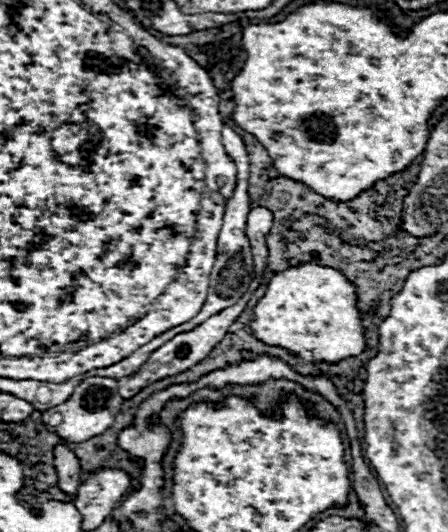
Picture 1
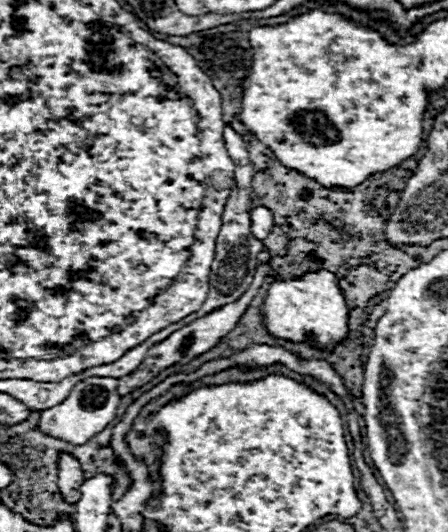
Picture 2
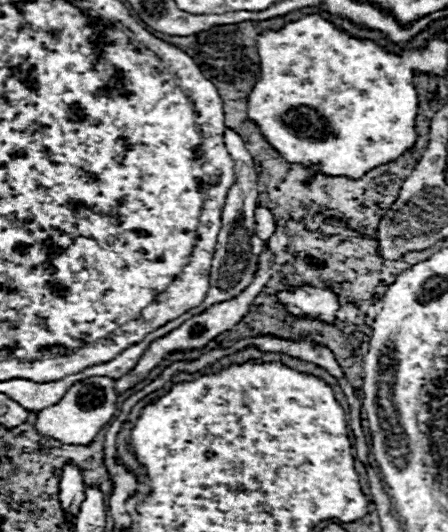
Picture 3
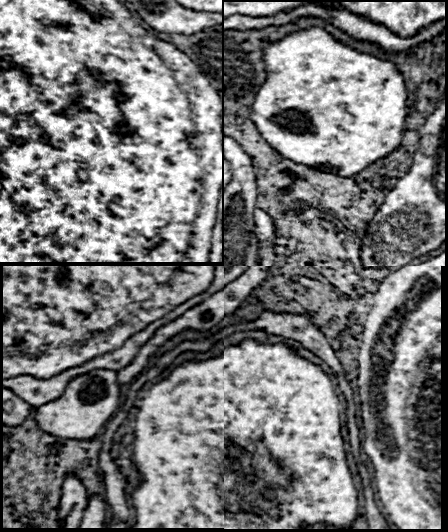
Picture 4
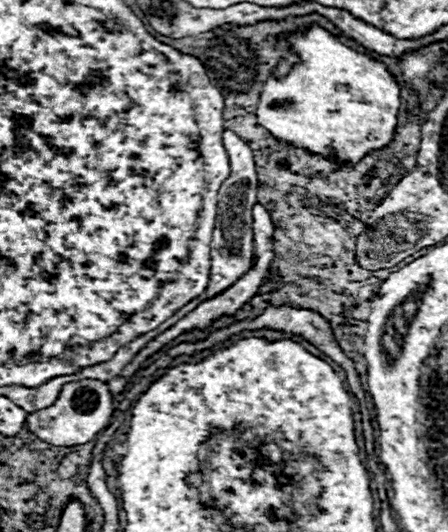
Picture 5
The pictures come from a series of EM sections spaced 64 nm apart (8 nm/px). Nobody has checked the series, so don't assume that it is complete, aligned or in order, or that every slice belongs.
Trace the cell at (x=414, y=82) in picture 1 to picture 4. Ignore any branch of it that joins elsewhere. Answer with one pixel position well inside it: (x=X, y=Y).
(x=324, y=106)

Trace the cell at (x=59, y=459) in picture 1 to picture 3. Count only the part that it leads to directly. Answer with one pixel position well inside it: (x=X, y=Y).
(x=72, y=485)

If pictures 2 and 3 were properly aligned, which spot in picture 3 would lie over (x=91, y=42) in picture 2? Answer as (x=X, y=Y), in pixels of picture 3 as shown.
(x=91, y=42)

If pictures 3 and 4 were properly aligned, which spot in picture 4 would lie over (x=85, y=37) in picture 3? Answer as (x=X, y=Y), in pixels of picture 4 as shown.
(x=76, y=29)

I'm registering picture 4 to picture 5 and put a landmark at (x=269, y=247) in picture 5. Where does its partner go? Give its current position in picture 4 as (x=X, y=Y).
(x=272, y=249)

